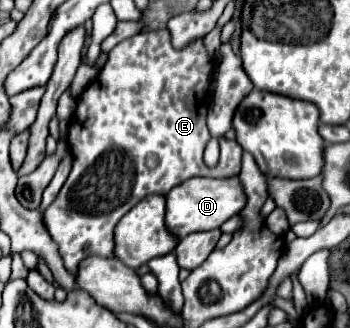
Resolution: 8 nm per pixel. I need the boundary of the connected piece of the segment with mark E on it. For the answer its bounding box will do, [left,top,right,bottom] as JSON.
[42,30,242,274]

